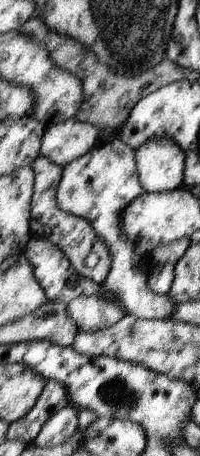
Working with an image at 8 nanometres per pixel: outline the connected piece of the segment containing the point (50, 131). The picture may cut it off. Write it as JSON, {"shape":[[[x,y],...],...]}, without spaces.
{"shape":[[[76,117],[45,127],[40,155],[65,167],[91,149],[103,130]]]}

